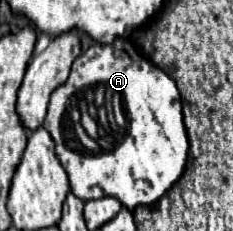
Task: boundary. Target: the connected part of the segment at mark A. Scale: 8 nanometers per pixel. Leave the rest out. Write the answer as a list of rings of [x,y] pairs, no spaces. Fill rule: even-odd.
[[[117,39],[113,41],[113,45],[91,45],[85,53],[81,53],[71,67],[71,75],[65,81],[65,85],[57,87],[51,95],[49,107],[47,107],[47,119],[43,123],[43,127],[49,131],[49,135],[55,141],[55,153],[59,163],[63,165],[63,169],[67,171],[69,177],[69,185],[71,185],[71,193],[75,197],[79,197],[81,201],[89,201],[89,199],[101,199],[101,197],[115,197],[119,199],[119,203],[123,207],[127,207],[129,211],[133,211],[139,205],[153,205],[157,203],[183,175],[185,171],[185,163],[187,163],[187,153],[189,153],[189,141],[187,141],[187,131],[183,125],[183,113],[181,113],[181,95],[179,89],[175,85],[175,81],[163,73],[157,65],[153,65],[151,61],[147,61],[145,57],[141,57],[133,45],[125,39]]]

